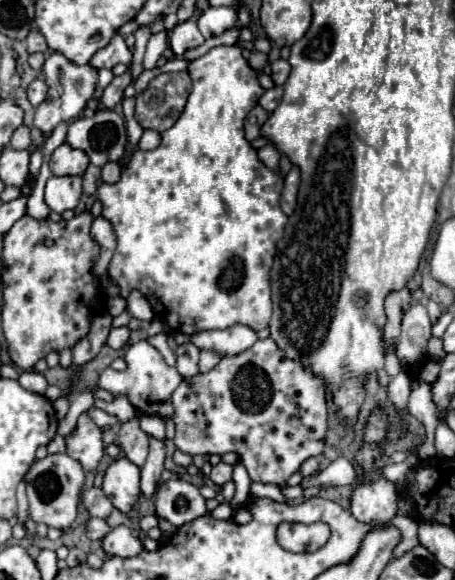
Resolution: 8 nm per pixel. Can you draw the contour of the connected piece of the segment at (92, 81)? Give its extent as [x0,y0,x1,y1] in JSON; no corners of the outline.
[33,52,97,136]

